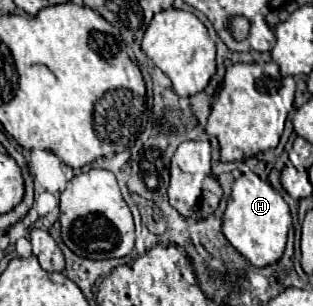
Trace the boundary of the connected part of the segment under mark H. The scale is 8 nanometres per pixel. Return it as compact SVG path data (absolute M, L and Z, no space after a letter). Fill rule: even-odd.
M247 171L235 179L227 209L223 213L223 235L251 265L265 267L279 261L285 251L289 227L289 205L283 201L279 191L275 191L267 181L261 181L253 171Z

